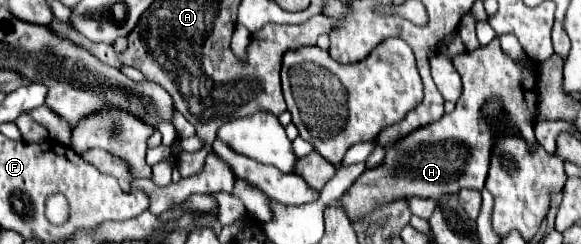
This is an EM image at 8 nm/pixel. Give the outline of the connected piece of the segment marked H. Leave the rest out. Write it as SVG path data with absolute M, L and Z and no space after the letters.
M494 38L484 48L456 54L452 64L460 72L464 84L464 92L458 98L454 112L444 114L438 122L412 130L410 134L390 142L384 148L384 162L359 176L346 196L342 196L342 202L338 202L338 206L352 222L362 220L370 212L396 202L402 196L438 198L462 188L482 190L496 132L490 128L490 124L484 124L480 108L492 96L504 100L504 104L510 108L510 124L516 124L522 136L526 136L528 142L534 142L534 112L538 108L538 64L532 58L524 56L514 60L502 50L500 40Z

